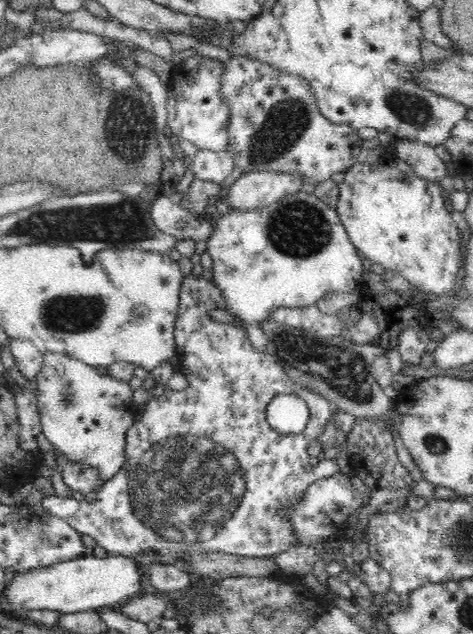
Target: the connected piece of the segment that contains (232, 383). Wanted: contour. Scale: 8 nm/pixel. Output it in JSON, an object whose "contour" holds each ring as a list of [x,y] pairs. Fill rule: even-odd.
{"contour":[[[192,274],[184,277],[183,285],[180,291],[180,302],[178,314],[175,322],[175,341],[176,352],[179,357],[178,370],[185,374],[188,379],[188,387],[180,392],[174,392],[169,388],[166,388],[164,394],[157,397],[150,397],[146,403],[146,410],[142,414],[142,418],[135,422],[126,436],[126,448],[124,460],[124,466],[122,470],[118,471],[118,474],[107,480],[103,485],[103,488],[98,492],[98,497],[95,502],[88,503],[85,500],[78,502],[73,497],[59,498],[57,495],[44,497],[38,510],[47,512],[52,516],[64,519],[72,528],[75,528],[81,535],[88,534],[96,540],[97,545],[100,548],[107,550],[108,554],[122,555],[128,557],[134,557],[140,555],[152,555],[159,558],[162,561],[175,561],[178,558],[182,558],[188,555],[201,555],[204,553],[226,553],[236,554],[241,557],[268,557],[273,558],[275,554],[280,551],[288,550],[288,547],[300,547],[297,544],[293,533],[292,523],[287,519],[287,510],[297,502],[302,500],[304,492],[312,486],[316,480],[322,480],[321,478],[328,478],[339,471],[336,460],[321,457],[320,462],[316,466],[312,466],[308,460],[310,456],[308,454],[308,446],[319,438],[319,436],[325,430],[326,424],[333,416],[330,411],[330,402],[328,399],[303,388],[302,386],[294,383],[288,374],[282,369],[279,363],[272,358],[267,351],[258,352],[250,343],[246,335],[246,331],[242,329],[244,322],[241,322],[239,318],[234,317],[235,325],[226,325],[225,323],[214,321],[208,317],[208,311],[214,310],[214,308],[222,308],[225,310],[225,300],[222,296],[220,288],[218,288],[212,281],[208,281],[200,277],[194,277]],[[282,394],[295,394],[302,400],[308,403],[310,410],[309,422],[303,432],[298,434],[282,434],[271,428],[271,425],[267,422],[267,406],[268,403],[276,398],[276,396]]]}

